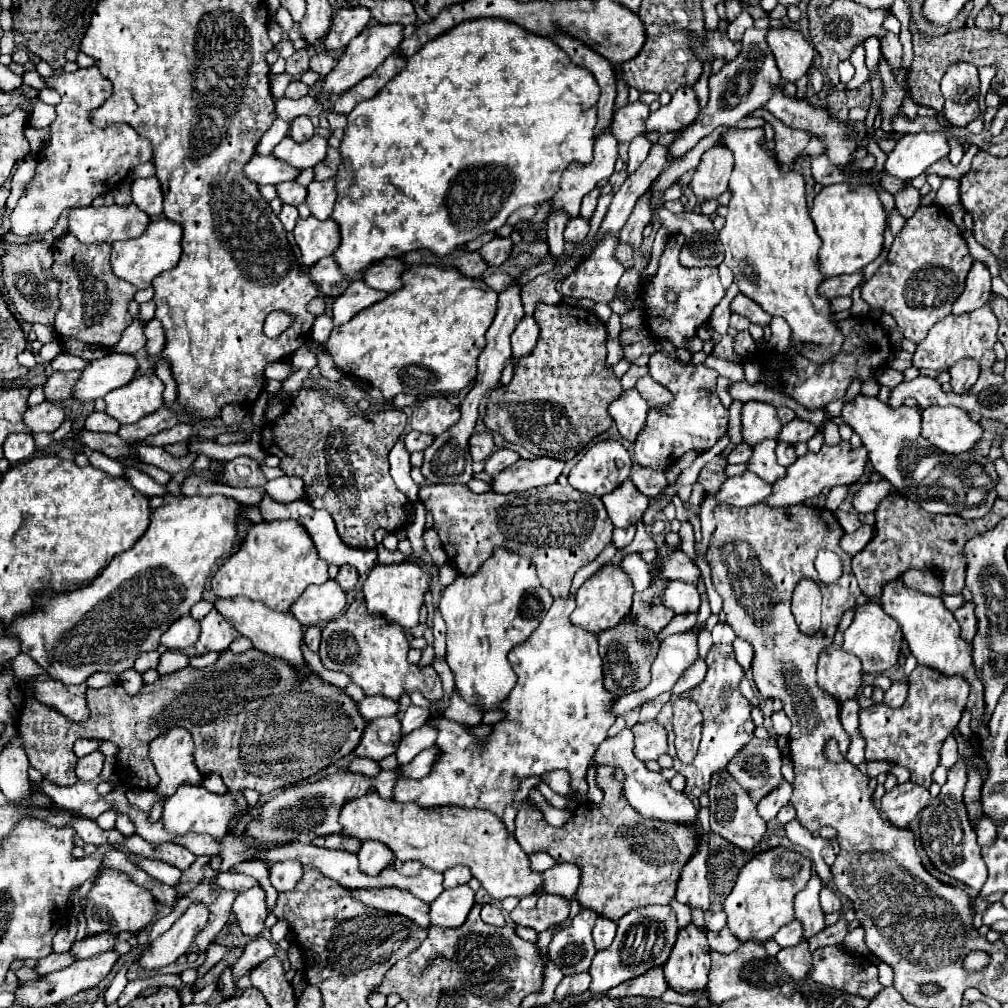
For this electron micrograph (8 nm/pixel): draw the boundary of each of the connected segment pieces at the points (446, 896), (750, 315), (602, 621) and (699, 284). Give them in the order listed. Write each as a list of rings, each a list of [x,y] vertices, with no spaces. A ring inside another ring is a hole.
[[[461,885],[455,889],[445,889],[431,903],[431,911],[429,911],[431,925],[445,927],[445,929],[463,925],[473,903],[475,903],[475,891],[469,889],[467,885]]]
[[[741,293],[731,301],[731,311],[747,317],[751,323],[767,325],[771,321],[771,315],[769,313],[765,313],[757,303],[753,303],[749,297],[745,297]]]
[[[607,563],[575,591],[577,607],[571,613],[571,621],[591,633],[601,633],[605,629],[619,625],[621,619],[627,617],[631,609],[631,597],[633,597],[633,583],[629,575],[621,567]]]
[[[671,235],[665,251],[659,261],[657,275],[643,287],[641,299],[645,303],[645,327],[657,337],[657,339],[669,339],[677,347],[677,357],[681,361],[689,361],[691,353],[683,347],[687,337],[695,337],[695,329],[703,323],[707,323],[713,307],[723,299],[725,289],[719,281],[719,273],[715,267],[683,267],[679,263],[679,253],[683,249],[685,237],[683,235]],[[673,291],[677,293],[677,301],[669,303],[665,299],[665,293]]]

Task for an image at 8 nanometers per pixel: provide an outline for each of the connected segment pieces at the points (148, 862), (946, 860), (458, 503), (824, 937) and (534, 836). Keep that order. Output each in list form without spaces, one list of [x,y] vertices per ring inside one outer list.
[[[135,855],[135,863],[139,863],[145,871],[149,871],[155,879],[167,883],[167,885],[175,885],[175,881],[179,879],[179,869],[171,867],[163,861],[153,861],[153,859],[141,859]]]
[[[965,711],[959,725],[957,725],[957,731],[955,731],[955,737],[959,741],[959,761],[949,769],[949,777],[947,777],[947,783],[941,787],[941,793],[929,801],[929,805],[923,809],[923,815],[921,815],[921,843],[923,843],[923,849],[927,851],[931,863],[967,883],[969,887],[973,889],[981,889],[985,879],[987,879],[987,867],[981,859],[981,847],[977,843],[977,835],[969,823],[969,815],[965,811],[965,803],[963,803],[963,789],[965,789],[965,779],[967,779],[967,773],[965,773],[965,767],[961,763],[961,759],[967,755],[975,755],[977,751],[977,743],[973,743],[973,733],[969,729],[969,713]]]
[[[553,483],[549,487],[539,487],[537,491],[527,491],[519,495],[473,493],[467,485],[423,485],[419,489],[419,497],[419,501],[425,505],[427,511],[431,511],[435,519],[435,531],[443,543],[449,561],[453,559],[455,567],[465,577],[477,573],[485,559],[493,555],[493,549],[501,547],[533,561],[541,585],[553,597],[569,597],[569,587],[575,571],[593,561],[603,551],[603,547],[611,543],[609,533],[613,531],[613,525],[607,519],[603,501],[593,495],[579,493],[577,489],[561,483]]]
[[[841,917],[835,925],[817,933],[813,939],[807,939],[809,951],[813,953],[817,947],[823,947],[823,945],[839,945],[839,943],[843,943],[845,933],[847,933],[847,921],[845,921],[845,917]]]
[[[599,767],[597,769],[597,783],[603,789],[605,797],[599,805],[593,803],[581,803],[575,811],[573,817],[563,825],[563,827],[553,827],[549,825],[541,813],[527,803],[517,811],[515,817],[515,839],[523,847],[525,853],[537,853],[545,851],[551,857],[557,859],[557,863],[575,863],[581,867],[581,885],[577,891],[577,901],[593,909],[597,915],[607,917],[611,921],[619,921],[623,915],[629,911],[647,907],[647,905],[667,905],[671,897],[675,895],[675,885],[681,867],[689,861],[689,857],[695,851],[697,845],[697,833],[689,827],[675,825],[675,823],[665,823],[665,821],[655,821],[655,819],[643,819],[625,799],[623,799],[622,788],[624,773],[621,769],[611,769],[611,767]]]

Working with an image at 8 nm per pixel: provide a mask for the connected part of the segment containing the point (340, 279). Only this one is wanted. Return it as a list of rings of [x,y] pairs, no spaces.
[[[333,257],[329,259],[321,259],[321,263],[309,267],[307,275],[317,283],[319,291],[325,297],[339,297],[345,289],[347,289],[347,279],[341,271],[337,271],[337,263],[333,261]]]

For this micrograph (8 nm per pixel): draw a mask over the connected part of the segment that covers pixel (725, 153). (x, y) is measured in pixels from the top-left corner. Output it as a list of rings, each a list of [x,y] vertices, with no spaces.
[[[717,145],[701,157],[701,163],[689,183],[697,201],[717,199],[721,193],[727,191],[727,181],[733,169],[733,155],[727,147]]]

